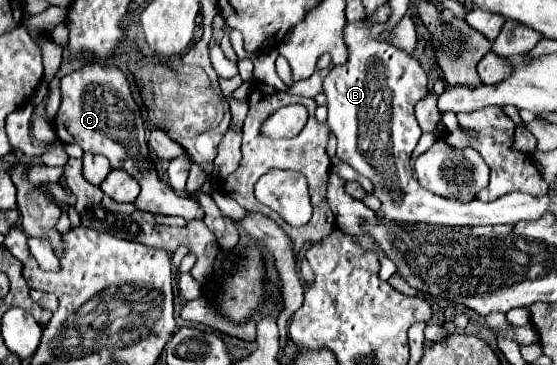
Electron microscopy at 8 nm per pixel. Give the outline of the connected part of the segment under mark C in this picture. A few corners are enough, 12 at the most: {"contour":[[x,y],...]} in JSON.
{"contour":[[127,76],[61,78],[55,132],[141,186],[139,210],[203,216],[159,180]]}

